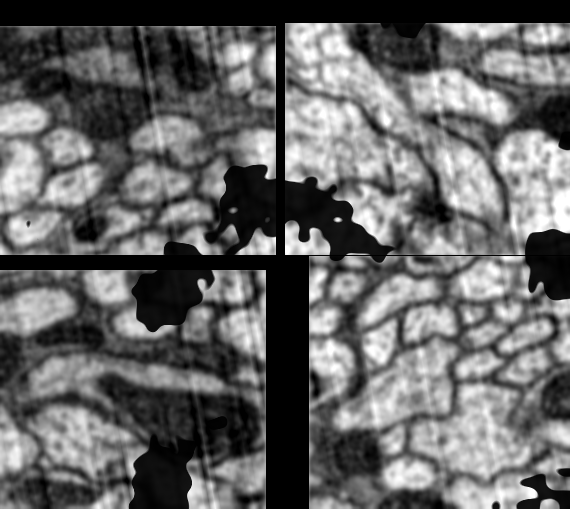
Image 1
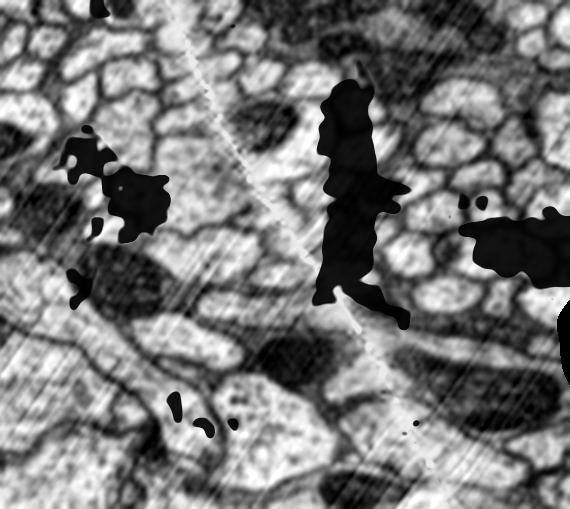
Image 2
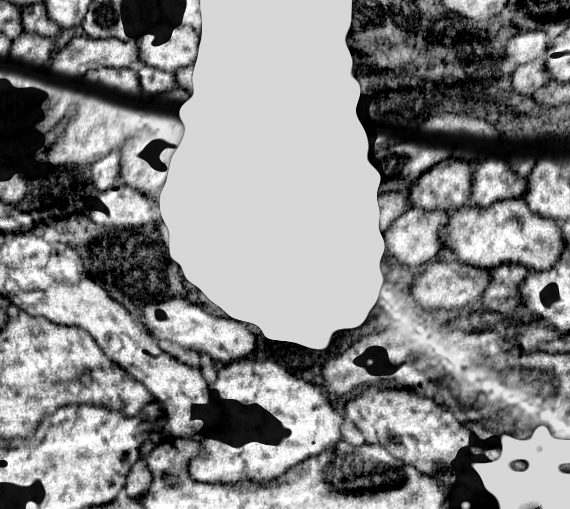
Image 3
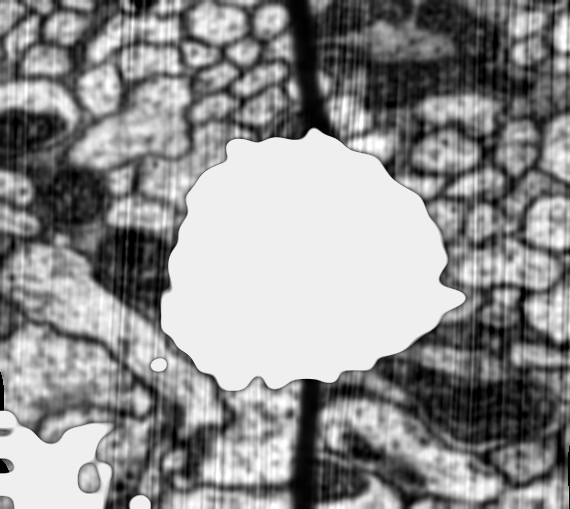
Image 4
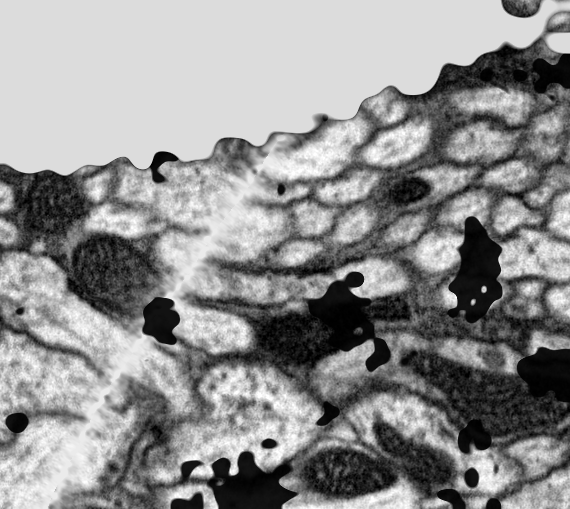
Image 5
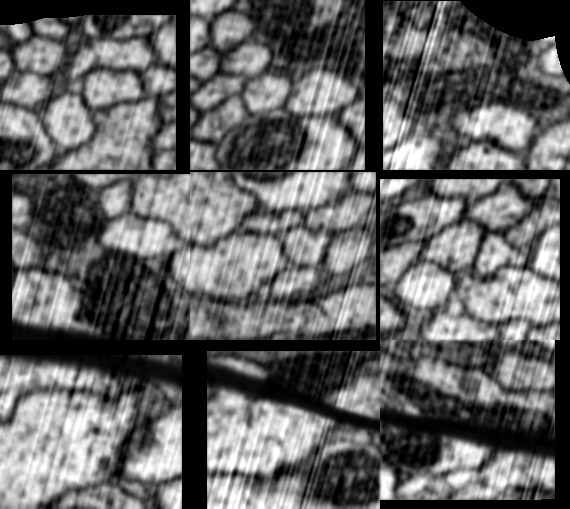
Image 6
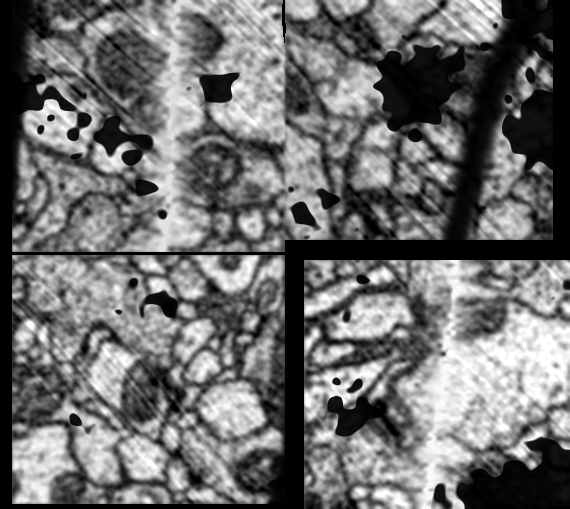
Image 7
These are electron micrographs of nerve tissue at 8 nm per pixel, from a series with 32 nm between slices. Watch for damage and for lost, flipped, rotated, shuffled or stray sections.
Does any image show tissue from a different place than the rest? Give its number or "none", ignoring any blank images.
7

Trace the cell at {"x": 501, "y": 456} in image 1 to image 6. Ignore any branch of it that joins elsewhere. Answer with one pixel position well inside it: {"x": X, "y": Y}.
{"x": 193, "y": 198}

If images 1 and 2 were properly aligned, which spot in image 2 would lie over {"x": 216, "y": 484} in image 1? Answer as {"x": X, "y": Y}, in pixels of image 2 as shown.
{"x": 514, "y": 458}

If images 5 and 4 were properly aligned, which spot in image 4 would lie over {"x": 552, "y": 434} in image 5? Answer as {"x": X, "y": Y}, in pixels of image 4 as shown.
{"x": 533, "y": 441}

